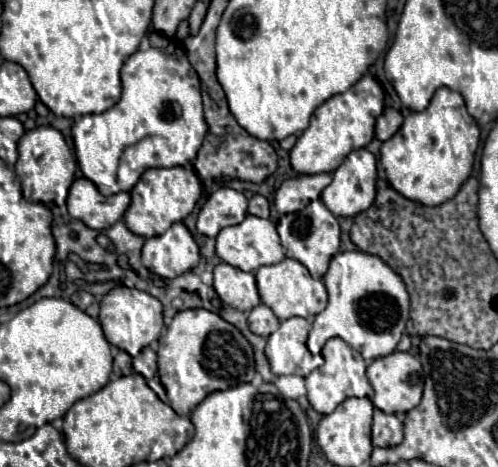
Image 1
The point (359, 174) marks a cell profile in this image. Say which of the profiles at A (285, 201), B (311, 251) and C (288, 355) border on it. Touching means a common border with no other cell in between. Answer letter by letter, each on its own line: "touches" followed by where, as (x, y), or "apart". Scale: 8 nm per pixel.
A: touches (325, 187)
B: touches (330, 210)
C: apart

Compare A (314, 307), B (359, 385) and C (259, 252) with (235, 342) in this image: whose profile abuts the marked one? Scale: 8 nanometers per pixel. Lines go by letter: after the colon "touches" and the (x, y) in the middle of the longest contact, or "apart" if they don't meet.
A: apart
B: apart
C: apart

